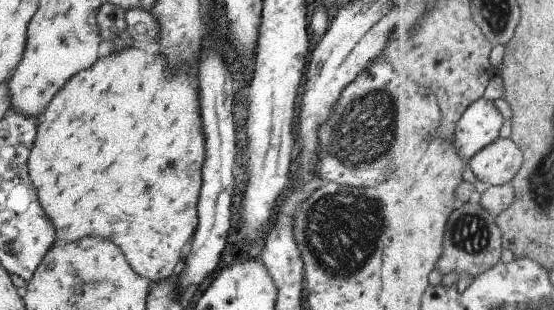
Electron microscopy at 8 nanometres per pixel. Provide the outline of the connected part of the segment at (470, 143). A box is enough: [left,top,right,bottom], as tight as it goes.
[454,97,504,162]

